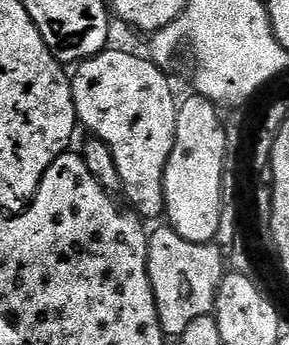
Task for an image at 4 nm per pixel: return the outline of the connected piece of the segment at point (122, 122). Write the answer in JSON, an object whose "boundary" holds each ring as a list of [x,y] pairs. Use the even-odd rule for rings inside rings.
{"boundary":[[[108,47],[95,57],[79,62],[71,77],[71,90],[75,104],[75,116],[78,124],[88,130],[88,134],[100,137],[113,151],[117,163],[117,175],[121,175],[122,196],[140,218],[162,218],[166,214],[165,175],[170,152],[173,151],[179,106],[175,93],[171,90],[171,81],[164,70],[146,56],[126,53],[123,49]]]}

